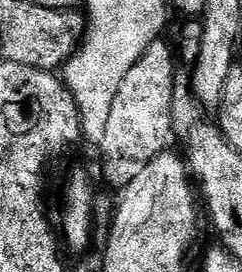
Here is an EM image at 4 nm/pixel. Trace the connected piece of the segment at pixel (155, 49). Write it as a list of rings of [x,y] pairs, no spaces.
[[[165,41],[148,45],[144,57],[128,69],[128,77],[120,81],[116,101],[112,101],[112,113],[104,129],[100,144],[102,150],[102,171],[115,189],[128,186],[156,157],[167,154],[169,143],[174,139],[172,123],[172,97],[174,96],[174,63],[176,51]]]

